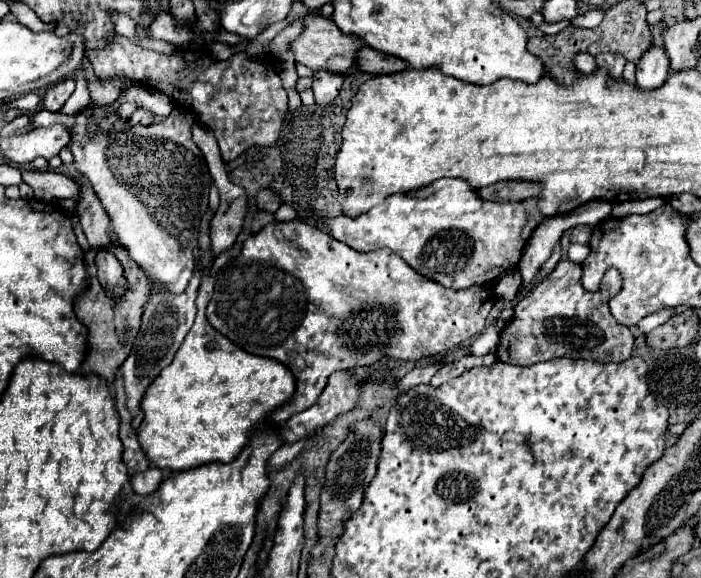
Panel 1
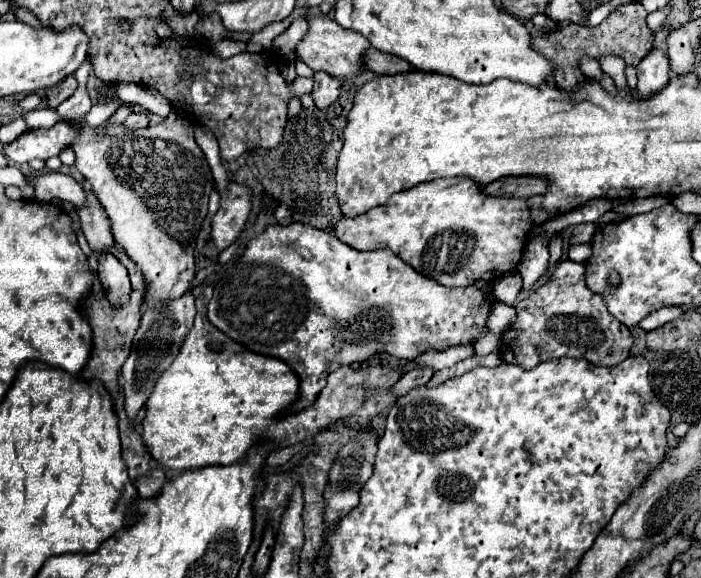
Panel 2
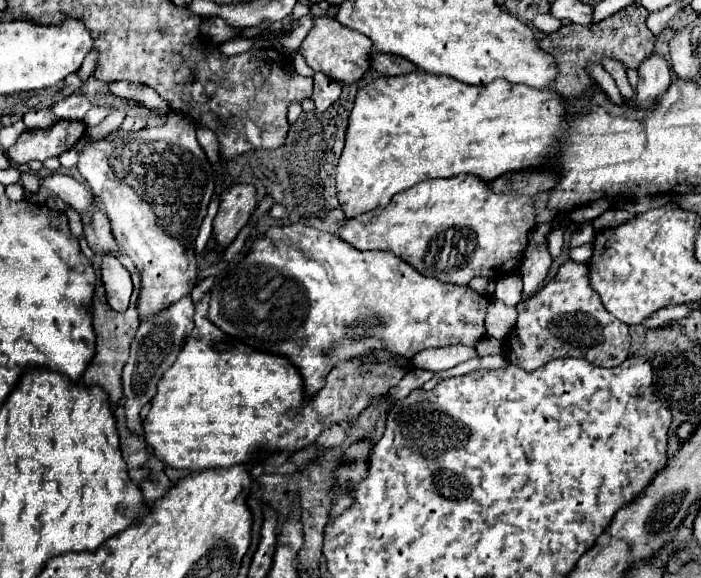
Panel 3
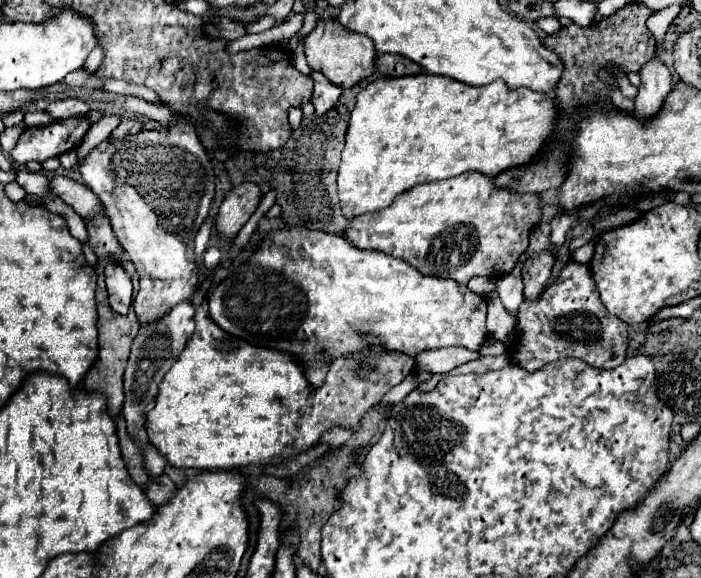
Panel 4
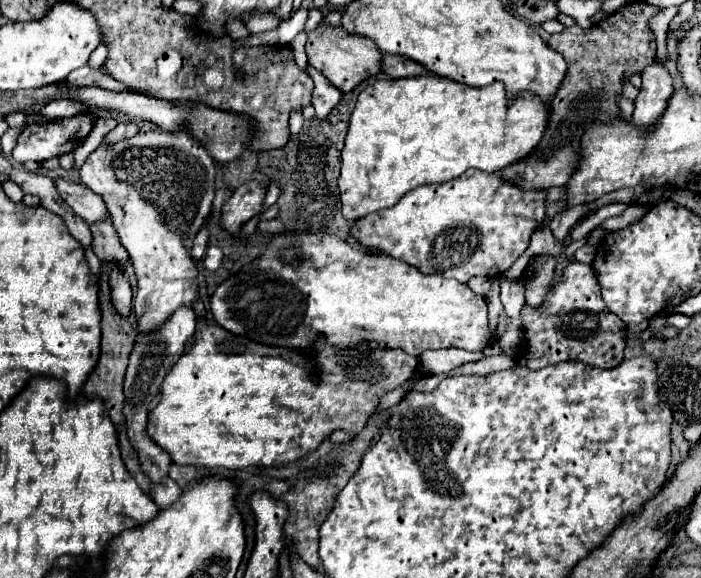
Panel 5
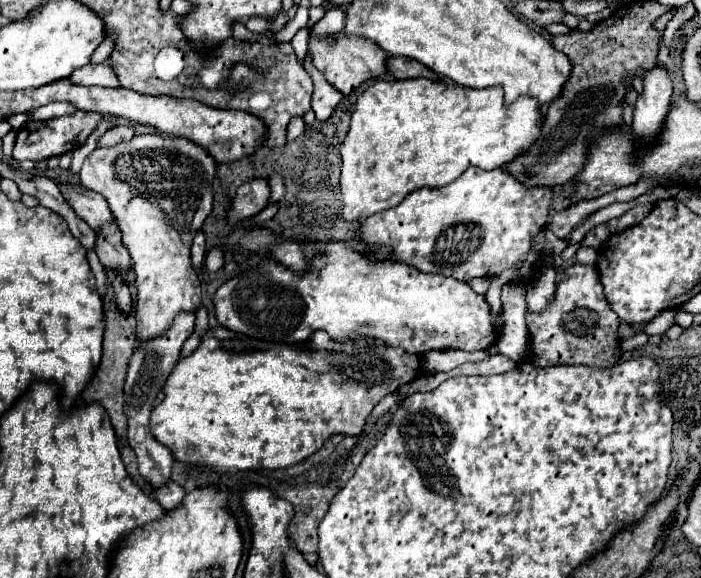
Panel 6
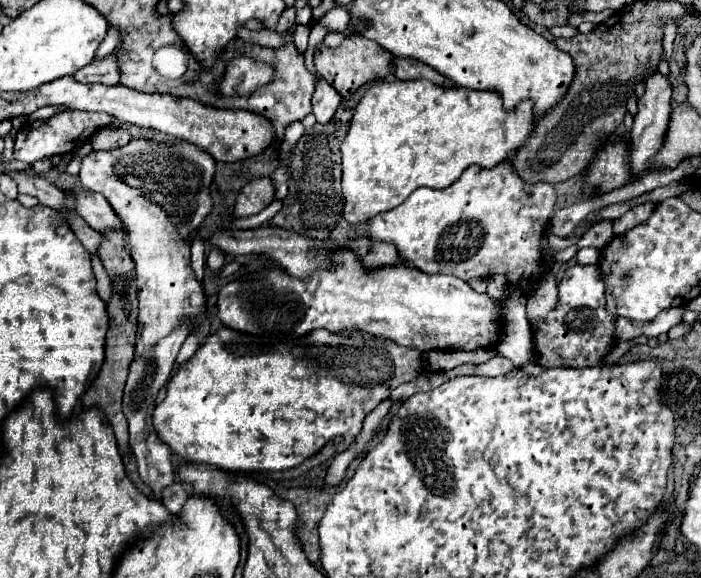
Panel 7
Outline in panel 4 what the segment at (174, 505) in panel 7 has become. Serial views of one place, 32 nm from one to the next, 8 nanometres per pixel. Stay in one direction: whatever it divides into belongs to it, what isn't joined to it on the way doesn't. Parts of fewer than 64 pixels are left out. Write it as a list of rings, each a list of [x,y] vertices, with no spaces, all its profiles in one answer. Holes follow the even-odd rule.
[[[162,474],[160,478],[148,482],[146,496],[152,500],[152,504],[164,506],[164,504],[168,504],[168,500],[172,500],[172,496],[176,494],[176,490],[178,490],[178,486],[166,474]]]

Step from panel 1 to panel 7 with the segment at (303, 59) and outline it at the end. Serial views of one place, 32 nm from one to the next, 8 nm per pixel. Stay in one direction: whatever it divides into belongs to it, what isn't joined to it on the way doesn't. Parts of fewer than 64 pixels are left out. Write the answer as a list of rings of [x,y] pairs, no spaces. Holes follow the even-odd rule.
[[[352,34],[352,36],[346,36],[344,42],[342,42],[342,46],[338,46],[338,48],[328,48],[328,46],[322,44],[318,48],[318,52],[316,52],[314,64],[316,64],[316,72],[332,88],[336,88],[336,92],[342,98],[350,98],[350,94],[354,94],[366,82],[382,80],[382,78],[390,76],[392,70],[394,70],[394,56],[388,54],[388,50],[380,48],[380,44],[368,40],[366,36]]]

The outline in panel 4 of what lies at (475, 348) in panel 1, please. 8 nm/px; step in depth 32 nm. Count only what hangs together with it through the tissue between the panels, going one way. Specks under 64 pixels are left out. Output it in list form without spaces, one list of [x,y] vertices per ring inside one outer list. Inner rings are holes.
[[[489,338],[479,350],[479,353],[482,356],[497,356],[504,354],[506,352],[506,348],[501,341],[495,340],[493,338]]]

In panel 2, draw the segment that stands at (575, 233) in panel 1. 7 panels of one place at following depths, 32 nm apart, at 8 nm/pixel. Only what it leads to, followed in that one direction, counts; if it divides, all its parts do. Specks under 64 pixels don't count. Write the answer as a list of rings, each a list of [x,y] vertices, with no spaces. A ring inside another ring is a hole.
[[[580,224],[572,230],[572,244],[586,244],[594,236],[594,224]]]

